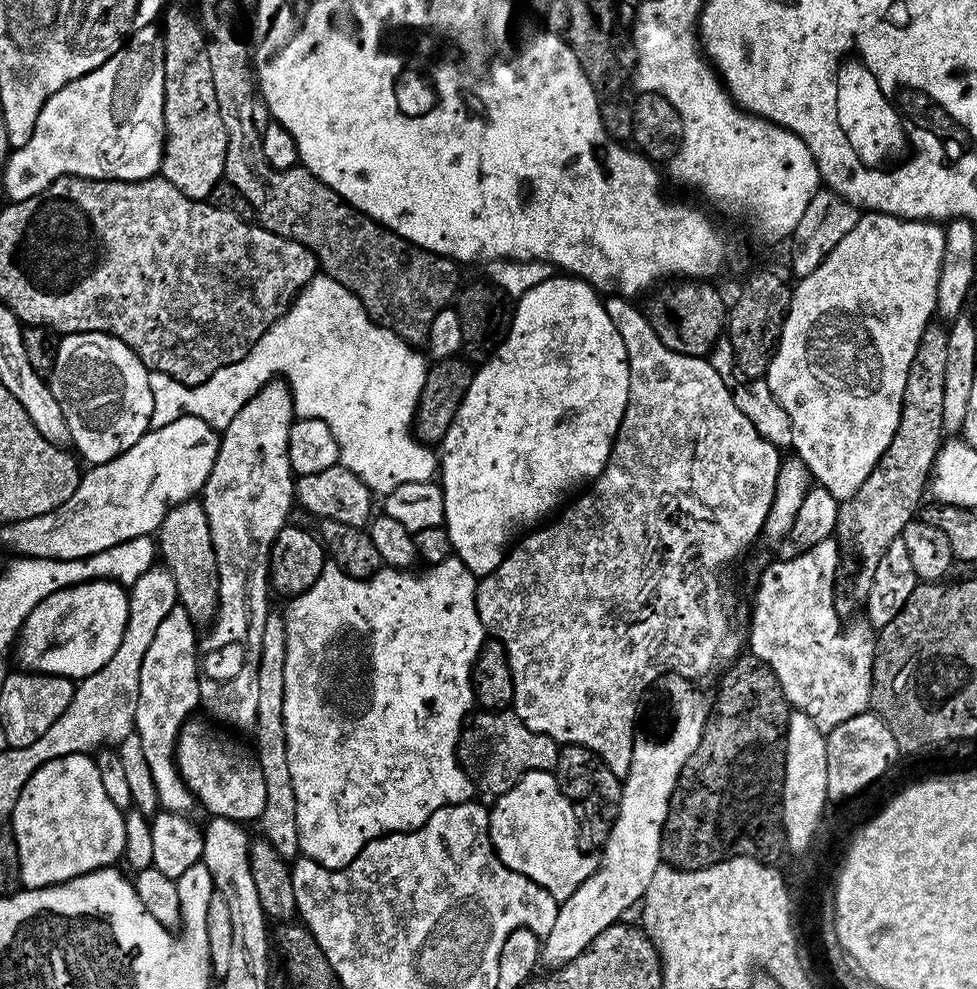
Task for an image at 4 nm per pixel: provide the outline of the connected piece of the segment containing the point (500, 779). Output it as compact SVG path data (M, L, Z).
M480 710L467 721L460 734L458 755L464 773L472 780L473 789L484 796L504 796L526 774L555 773L560 761L561 745L546 734L530 730L512 710Z

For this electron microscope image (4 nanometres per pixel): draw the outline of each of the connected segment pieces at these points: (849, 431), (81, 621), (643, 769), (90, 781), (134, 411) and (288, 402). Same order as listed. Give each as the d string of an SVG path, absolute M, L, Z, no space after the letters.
M864 214L861 215L858 226L854 226L854 230L846 234L838 250L834 250L834 254L830 254L830 258L826 258L826 262L822 262L822 266L818 266L814 274L810 274L805 280L795 285L792 305L788 316L784 319L780 343L776 346L766 379L774 398L782 406L782 410L790 414L790 422L794 426L795 455L808 467L809 477L836 500L843 502L856 497L858 490L862 490L862 486L870 478L870 474L874 474L878 462L882 462L886 450L890 450L890 442L894 442L894 434L898 434L906 394L906 378L910 378L910 366L914 366L914 354L918 354L918 346L937 315L938 286L942 275L943 256L946 254L946 244L945 229L939 223L899 220L896 216Z
M95 580L89 584L79 584L77 588L67 588L42 602L26 618L19 637L14 645L14 656L20 659L19 667L25 672L38 675L63 676L68 680L79 682L98 674L106 666L110 666L110 658L118 654L118 646L122 646L122 638L126 634L126 626L130 618L129 593L125 585L110 580Z
M696 710L691 717L683 718L679 723L678 734L674 742L665 747L649 747L637 744L630 774L623 781L624 793L622 806L618 814L618 822L614 822L614 830L604 843L602 859L596 873L587 880L579 890L563 901L558 914L558 922L554 922L554 930L543 937L542 960L549 969L555 970L578 958L602 934L610 930L610 926L621 923L632 907L639 905L644 895L650 890L650 882L654 882L654 874L661 865L661 854L664 848L664 826L668 817L665 813L671 808L672 801L668 796L676 792L680 780L684 760L692 758L692 751L700 740L702 715Z
M81 754L79 756L58 758L54 762L42 766L42 770L38 770L34 774L34 778L30 778L30 782L26 782L26 786L18 798L18 806L12 812L10 821L10 831L18 842L20 873L22 874L24 888L28 890L34 888L53 888L59 884L65 884L71 880L76 880L80 876L85 876L91 872L97 872L103 868L111 868L119 865L121 861L124 860L124 851L126 850L126 822L124 821L124 817L125 813L121 808L114 806L114 802L110 802L109 796L106 795L106 786L102 786L102 774L98 774L98 766L91 755Z
M104 332L65 335L56 349L50 387L66 418L75 451L81 457L84 455L89 460L89 465L108 464L117 460L122 454L138 446L140 439L152 428L154 390L150 390L150 370L140 361L136 351L126 346L126 342L122 342L117 336L108 336Z
M287 383L267 384L236 415L234 422L223 429L220 453L202 493L202 503L206 518L210 518L210 534L214 538L214 550L218 558L220 609L211 625L212 633L205 640L203 637L198 644L198 652L202 657L200 671L206 681L201 683L200 698L203 711L208 711L213 716L211 719L225 729L237 728L240 732L251 733L258 722L258 674L262 662L263 634L270 613L268 592L270 596L272 547L278 534L289 527L288 515L296 504L296 480L288 457L288 443L296 419L292 390Z

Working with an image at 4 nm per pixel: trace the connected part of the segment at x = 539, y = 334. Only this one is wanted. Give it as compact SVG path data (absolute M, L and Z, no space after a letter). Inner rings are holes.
M553 278L542 282L538 286L534 286L534 290L530 290L525 296L519 297L517 304L520 305L516 308L516 317L513 320L511 317L510 327L507 329L500 347L481 367L485 368L481 372L479 369L473 375L470 390L466 394L442 445L444 456L442 452L438 460L438 483L444 489L445 496L443 527L452 543L455 559L461 560L477 578L489 576L494 574L494 570L498 570L498 566L503 562L513 543L512 535L515 532L524 534L543 525L549 517L561 511L562 505L565 503L565 501L563 502L564 495L567 492L591 485L608 469L608 459L616 444L616 435L620 433L620 427L630 402L630 366L626 354L626 342L622 342L622 334L618 334L618 326L614 326L614 322L610 322L607 303L602 299L601 293L597 292L595 288L591 288L585 280L560 279L564 280Z

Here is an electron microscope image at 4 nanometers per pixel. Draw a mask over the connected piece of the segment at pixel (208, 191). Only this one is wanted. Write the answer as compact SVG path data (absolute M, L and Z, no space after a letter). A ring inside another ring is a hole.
M169 7L162 16L162 35L164 37L164 65L166 66L166 102L164 103L164 167L162 169L163 179L172 183L178 190L182 190L182 194L186 198L190 198L194 202L208 202L213 198L212 191L221 183L225 183L224 175L224 159L228 153L228 135L226 134L226 126L222 126L222 116L218 110L218 94L214 94L214 74L210 74L210 58L206 54L206 38L204 30L197 19L187 16L178 9Z

